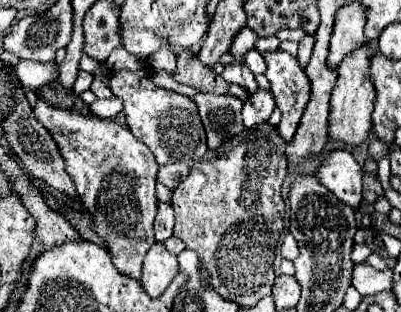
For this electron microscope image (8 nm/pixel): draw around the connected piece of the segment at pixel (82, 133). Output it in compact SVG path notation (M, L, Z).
M36 99L34 115L52 133L54 141L58 143L62 157L66 161L66 171L74 179L84 207L94 215L94 229L108 243L114 265L118 267L120 273L132 279L140 279L144 255L156 243L154 231L152 231L152 219L156 215L156 201L158 201L154 193L158 163L154 161L152 151L146 149L146 145L140 143L136 137L132 137L130 129L110 119L96 119L96 117L72 113L72 111L62 111L48 105L44 99Z

